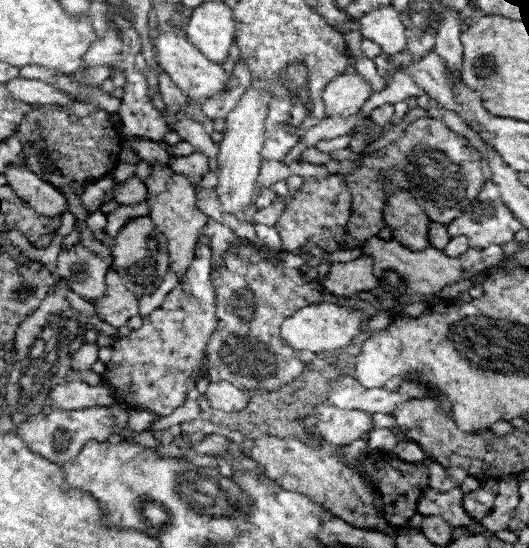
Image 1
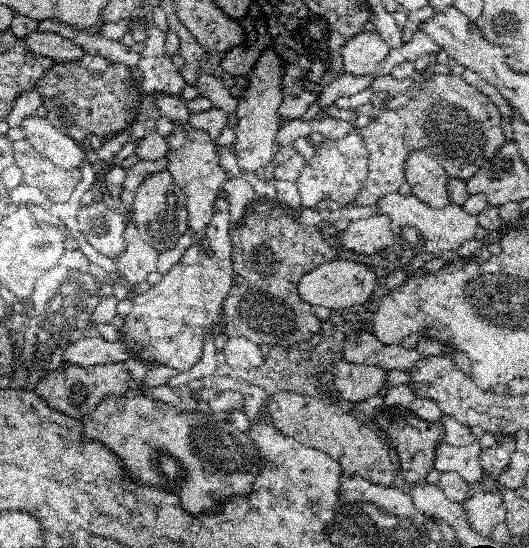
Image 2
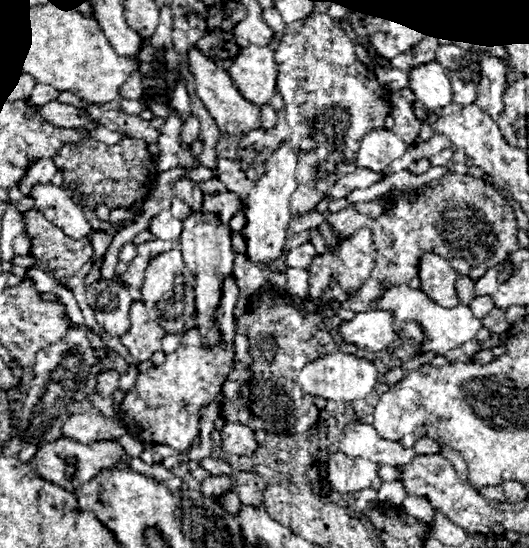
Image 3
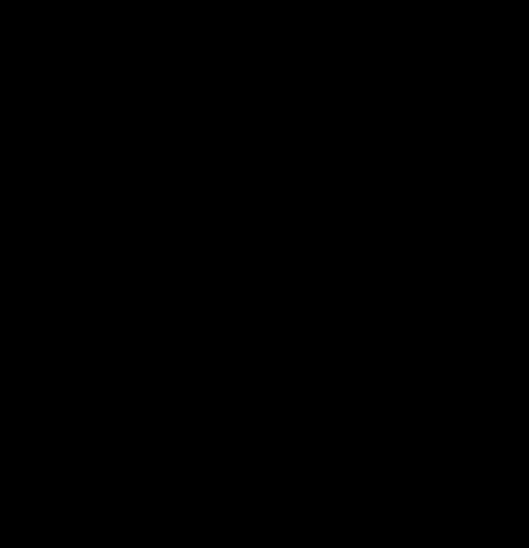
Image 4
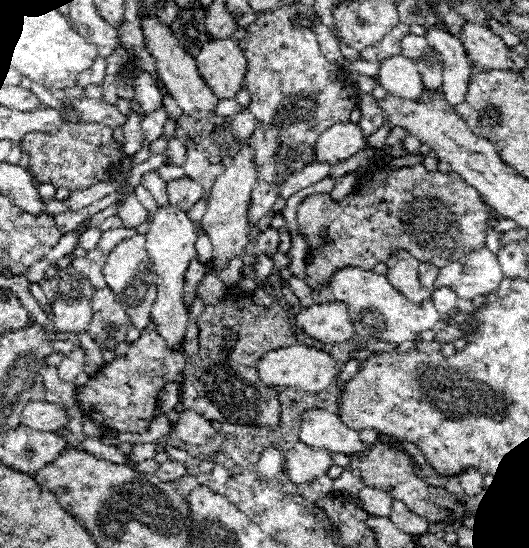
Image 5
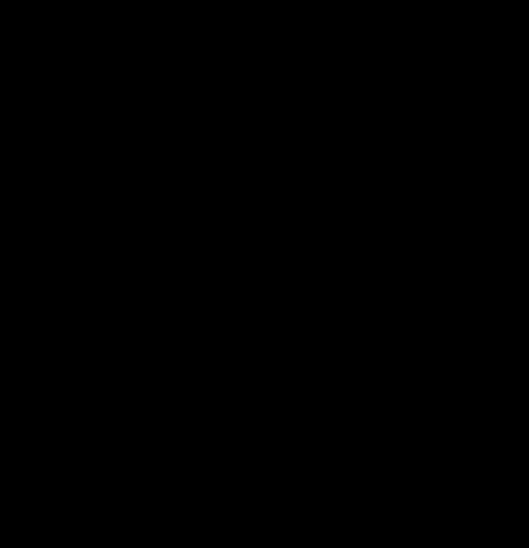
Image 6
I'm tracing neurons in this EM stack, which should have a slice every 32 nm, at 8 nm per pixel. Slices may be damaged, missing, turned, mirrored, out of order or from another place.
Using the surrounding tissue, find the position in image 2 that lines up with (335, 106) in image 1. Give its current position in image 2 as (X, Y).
(355, 62)

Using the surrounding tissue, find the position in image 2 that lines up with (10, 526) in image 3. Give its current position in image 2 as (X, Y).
(19, 458)

